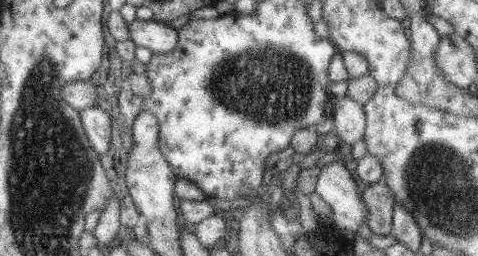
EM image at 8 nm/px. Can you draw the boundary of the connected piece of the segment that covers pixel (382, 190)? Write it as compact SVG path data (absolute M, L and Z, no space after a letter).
M378 182L368 184L360 197L366 204L364 223L372 233L388 236L391 233L391 219L395 203L388 186Z

